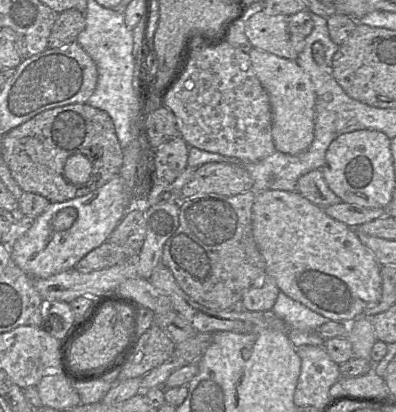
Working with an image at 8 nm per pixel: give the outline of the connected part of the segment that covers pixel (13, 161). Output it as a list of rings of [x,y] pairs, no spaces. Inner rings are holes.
[[[88,103],[69,104],[48,109],[13,128],[3,136],[2,157],[14,181],[24,193],[39,194],[50,203],[64,202],[99,189],[113,177],[119,175],[123,164],[123,150],[116,135],[112,118],[107,112],[92,107]],[[81,146],[82,149],[90,149],[89,154],[95,157],[95,162],[93,162],[91,176],[85,184],[72,184],[64,175],[64,165],[70,156],[81,154]]]

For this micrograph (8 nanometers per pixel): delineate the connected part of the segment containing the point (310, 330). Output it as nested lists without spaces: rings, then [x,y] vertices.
[[[282,291],[271,311],[287,324],[288,338],[296,348],[304,345],[324,346],[324,340],[316,333],[319,326],[330,321],[324,316],[291,299]]]

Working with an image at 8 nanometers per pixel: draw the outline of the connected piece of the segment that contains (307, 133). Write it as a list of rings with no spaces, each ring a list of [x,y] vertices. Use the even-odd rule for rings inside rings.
[[[252,48],[248,55],[253,71],[269,97],[275,149],[288,155],[306,151],[313,142],[315,125],[316,94],[310,77],[295,60],[281,58],[257,48]]]

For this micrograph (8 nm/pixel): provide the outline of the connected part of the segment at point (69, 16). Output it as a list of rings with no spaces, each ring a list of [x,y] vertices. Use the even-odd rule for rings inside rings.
[[[75,9],[59,13],[48,38],[48,48],[60,48],[75,42],[85,24],[85,15]]]

